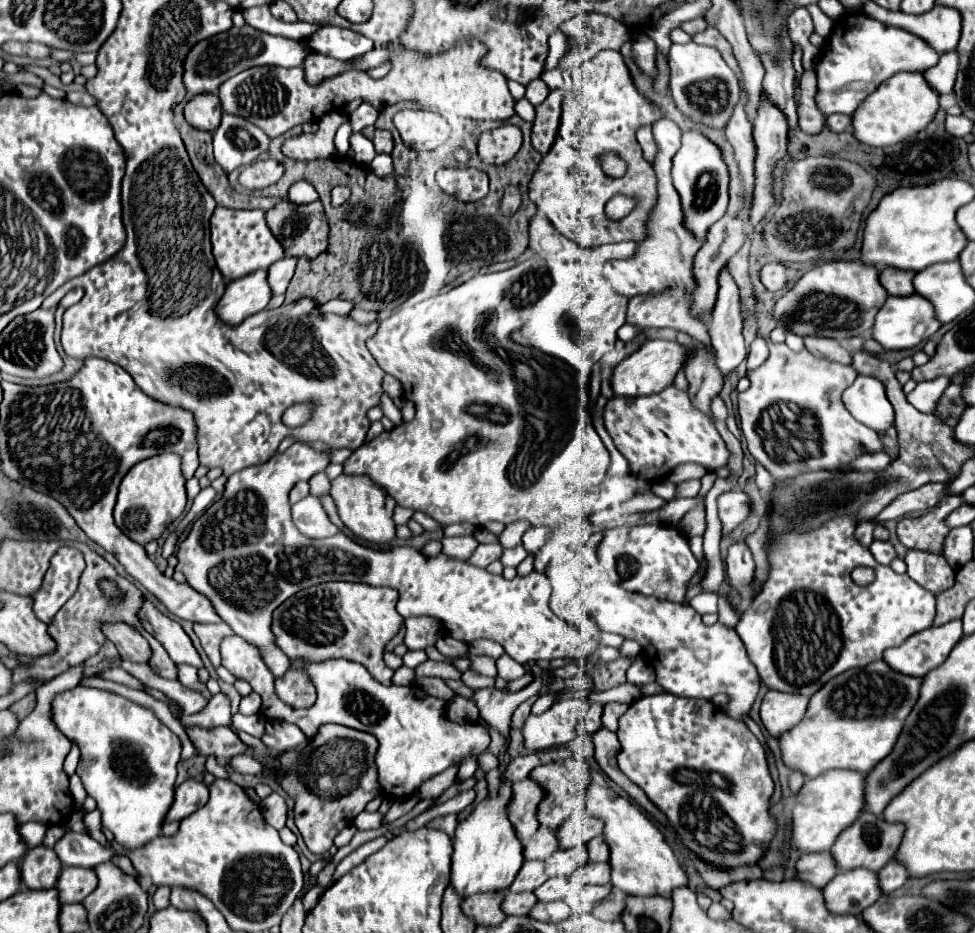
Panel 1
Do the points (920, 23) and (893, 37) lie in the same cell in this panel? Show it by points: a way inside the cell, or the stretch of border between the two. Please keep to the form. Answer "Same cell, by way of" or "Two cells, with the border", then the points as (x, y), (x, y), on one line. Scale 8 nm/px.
Two cells, with the border (860, 9), (864, 14), (880, 22), (903, 28), (919, 36), (922, 40), (928, 41), (928, 44), (931, 44), (932, 48), (935, 48), (939, 55)

